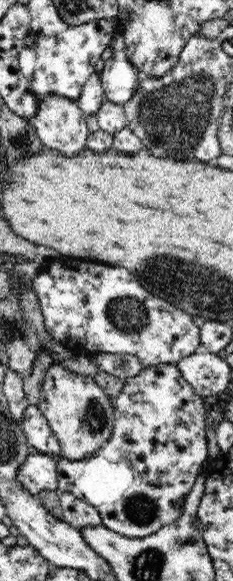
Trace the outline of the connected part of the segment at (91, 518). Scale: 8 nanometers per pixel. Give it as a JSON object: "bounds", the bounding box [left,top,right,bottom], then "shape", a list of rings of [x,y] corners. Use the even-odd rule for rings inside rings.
{"bounds":[60,493,102,530],"shape":[[[60,493],[60,513],[61,519],[77,530],[85,526],[102,525],[99,511],[71,493]]]}

